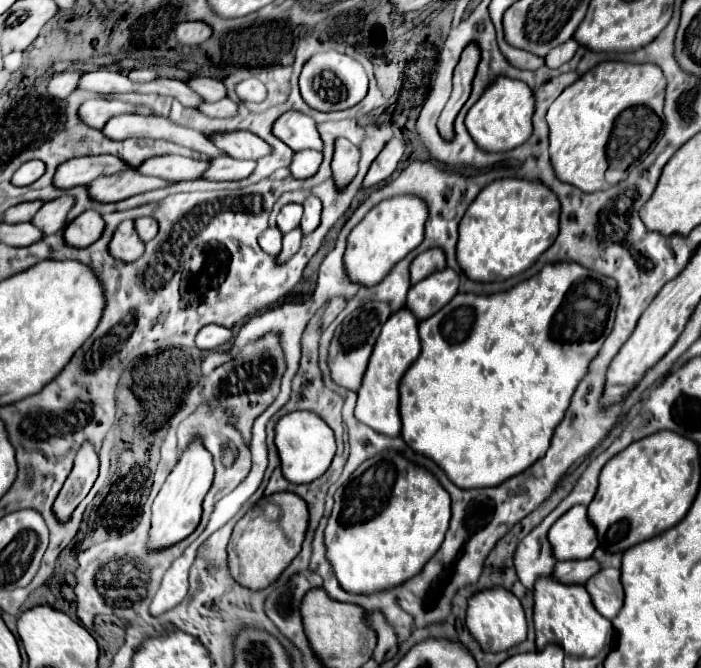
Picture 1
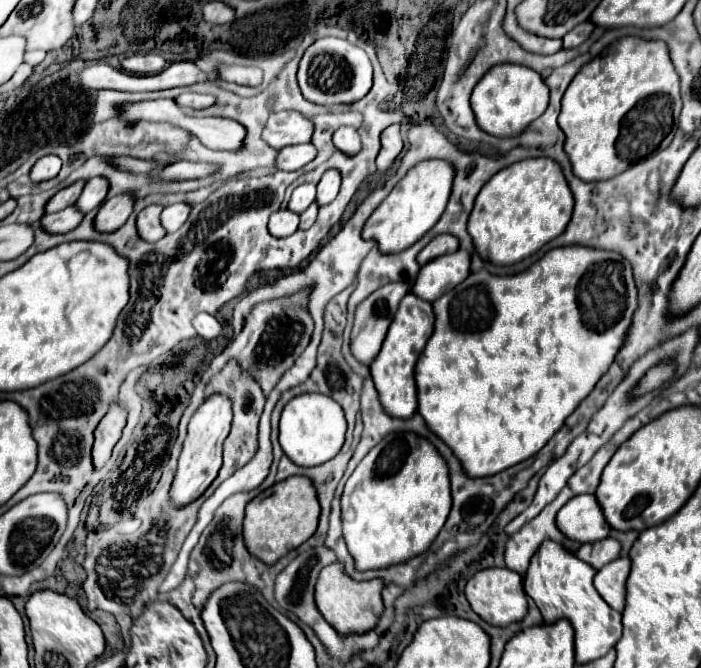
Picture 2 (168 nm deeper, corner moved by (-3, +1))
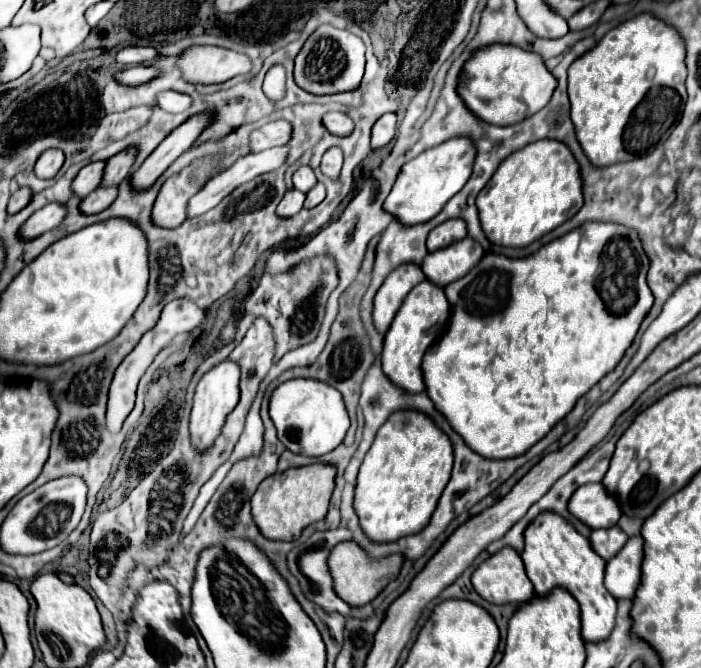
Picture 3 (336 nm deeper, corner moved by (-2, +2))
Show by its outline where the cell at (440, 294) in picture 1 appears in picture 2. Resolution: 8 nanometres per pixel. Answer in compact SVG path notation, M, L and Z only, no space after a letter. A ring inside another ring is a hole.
M459 248L455 254L443 254L421 268L411 292L427 302L435 302L469 276L469 266L471 254L467 254L467 250Z

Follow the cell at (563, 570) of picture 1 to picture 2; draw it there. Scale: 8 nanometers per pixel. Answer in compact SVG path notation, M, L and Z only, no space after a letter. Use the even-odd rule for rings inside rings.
M605 538L601 542L591 542L591 544L583 544L577 550L577 556L585 562L589 562L595 570L599 570L601 566L605 566L607 562L619 558L621 552L621 542L615 538Z

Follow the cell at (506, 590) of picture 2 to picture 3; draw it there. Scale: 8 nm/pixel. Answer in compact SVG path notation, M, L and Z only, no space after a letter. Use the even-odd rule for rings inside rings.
M502 549L486 559L472 573L472 585L492 605L526 603L534 597L534 585L526 577L524 563L512 549Z

